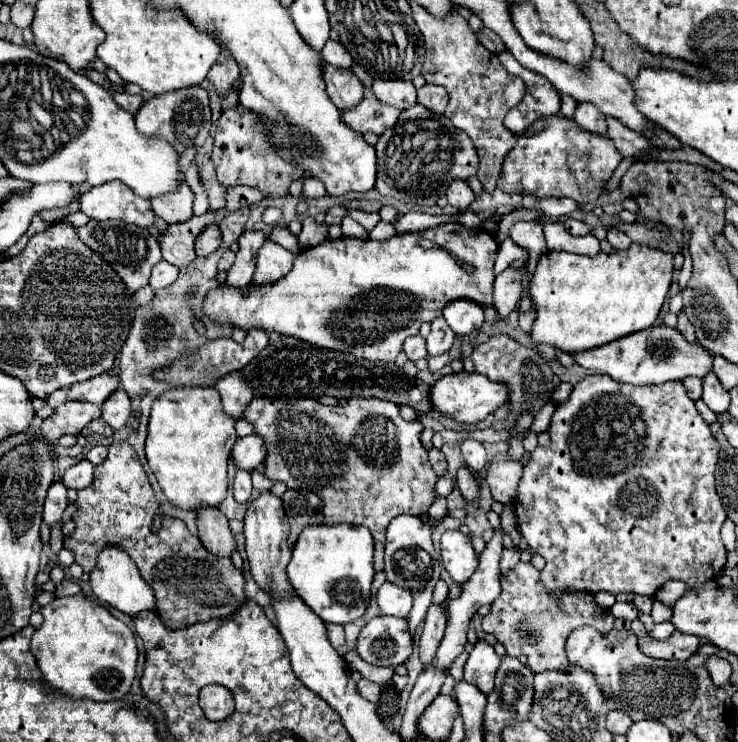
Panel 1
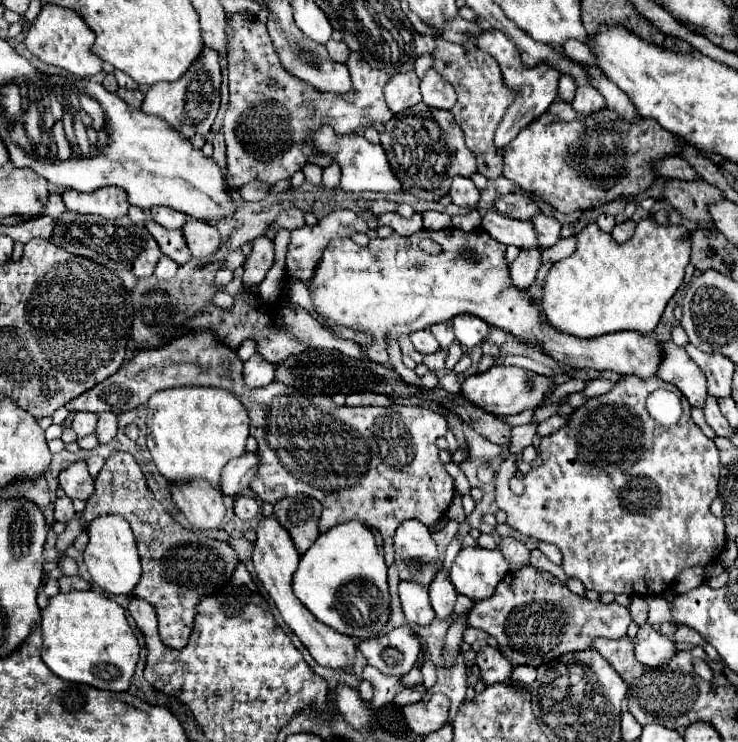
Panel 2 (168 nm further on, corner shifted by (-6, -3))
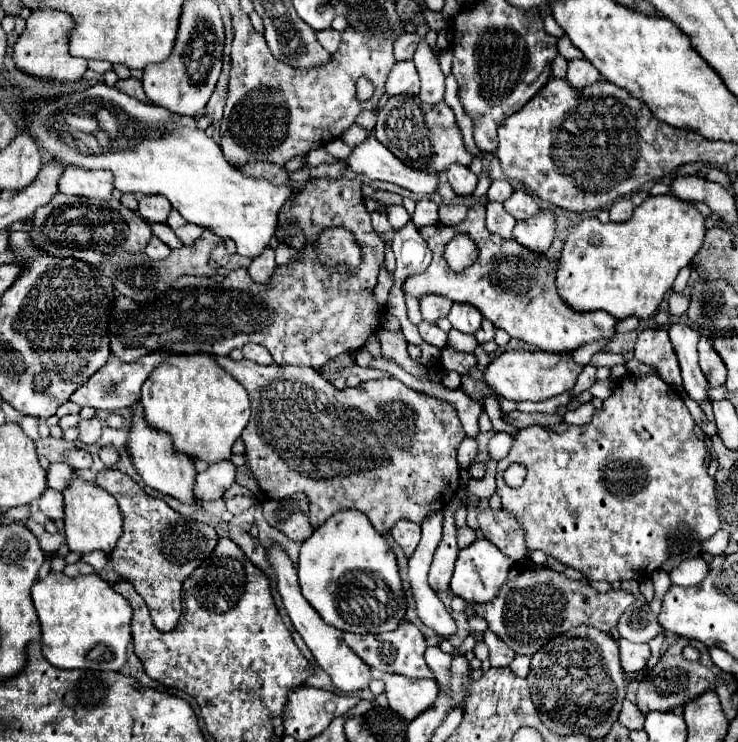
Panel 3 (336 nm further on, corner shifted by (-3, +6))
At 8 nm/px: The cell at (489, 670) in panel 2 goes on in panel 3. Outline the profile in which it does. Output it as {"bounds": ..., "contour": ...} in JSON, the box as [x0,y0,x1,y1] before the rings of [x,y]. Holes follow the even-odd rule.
{"bounds":[483,630,515,668],"contour":[[[487,630],[483,634],[483,642],[489,646],[489,662],[493,668],[499,668],[499,666],[509,666],[515,658],[515,652],[501,642],[501,638],[497,634],[493,634],[491,630]]]}

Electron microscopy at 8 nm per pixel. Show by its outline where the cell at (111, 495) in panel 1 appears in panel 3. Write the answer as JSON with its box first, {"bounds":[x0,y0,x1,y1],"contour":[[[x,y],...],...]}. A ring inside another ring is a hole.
{"bounds":[97,470,219,632],"contour":[[[101,470],[97,474],[97,486],[115,496],[123,514],[123,536],[111,554],[115,572],[119,578],[131,582],[145,598],[155,628],[171,632],[181,616],[181,586],[185,578],[211,556],[219,542],[215,528],[185,520],[163,500],[149,496],[131,476],[119,470]]]}

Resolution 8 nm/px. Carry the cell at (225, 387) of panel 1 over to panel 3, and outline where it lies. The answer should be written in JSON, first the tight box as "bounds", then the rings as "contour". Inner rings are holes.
{"bounds":[243,344,273,366],"contour":[[[247,344],[247,346],[243,346],[243,358],[251,360],[251,362],[257,362],[261,366],[273,364],[271,354],[263,346],[259,346],[259,344]]]}

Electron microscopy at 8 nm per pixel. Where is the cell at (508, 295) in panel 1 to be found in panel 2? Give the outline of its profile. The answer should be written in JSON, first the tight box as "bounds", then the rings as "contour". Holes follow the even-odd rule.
{"bounds":[510,247,542,289],"contour":[[[540,247],[520,251],[520,255],[510,265],[512,283],[518,289],[528,289],[532,285],[532,281],[536,279],[540,265],[542,265],[542,249]]]}

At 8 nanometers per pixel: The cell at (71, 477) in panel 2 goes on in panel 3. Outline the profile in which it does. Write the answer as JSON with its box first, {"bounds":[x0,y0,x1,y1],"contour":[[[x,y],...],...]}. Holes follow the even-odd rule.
{"bounds":[47,462,75,490],"contour":[[[65,462],[49,464],[49,470],[47,470],[47,486],[53,488],[53,490],[65,490],[71,484],[73,474],[75,474],[75,470],[69,464],[65,464]]]}

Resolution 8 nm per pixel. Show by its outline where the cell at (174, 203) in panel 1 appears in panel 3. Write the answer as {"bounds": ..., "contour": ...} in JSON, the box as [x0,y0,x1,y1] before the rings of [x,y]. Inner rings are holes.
{"bounds":[139,196,171,222],"contour":[[[143,196],[139,200],[139,214],[147,222],[167,222],[171,208],[171,202],[167,202],[163,196]]]}

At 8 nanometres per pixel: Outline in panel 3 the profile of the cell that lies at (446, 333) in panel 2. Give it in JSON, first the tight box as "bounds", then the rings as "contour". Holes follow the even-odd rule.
{"bounds":[419,294,453,324],"contour":[[[429,294],[427,298],[419,300],[419,304],[421,304],[423,320],[429,322],[429,324],[437,324],[437,320],[447,318],[449,310],[453,306],[451,300],[447,300],[447,298],[435,298],[435,294]]]}

